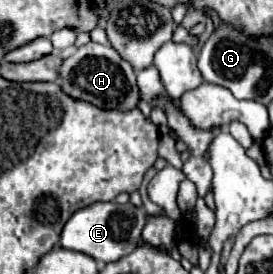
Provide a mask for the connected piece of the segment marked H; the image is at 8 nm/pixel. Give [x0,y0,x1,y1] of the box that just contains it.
[60,41,140,109]

